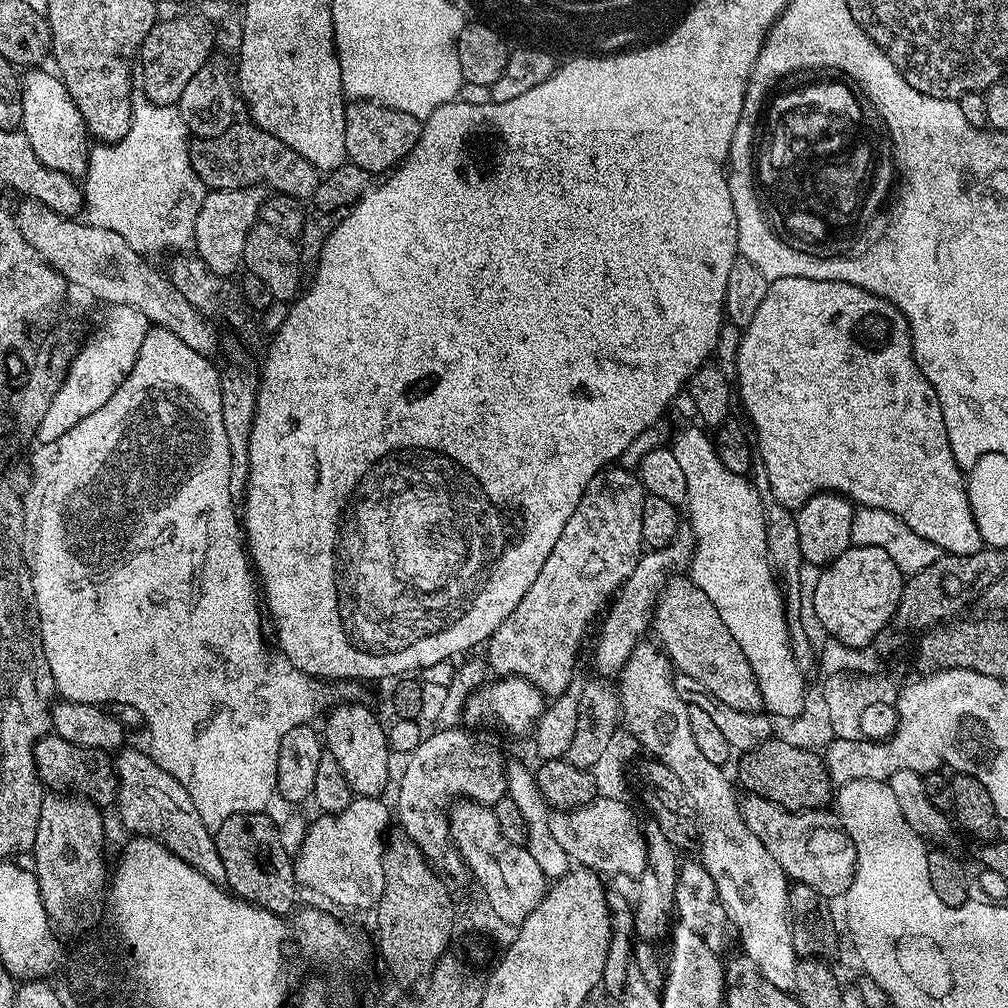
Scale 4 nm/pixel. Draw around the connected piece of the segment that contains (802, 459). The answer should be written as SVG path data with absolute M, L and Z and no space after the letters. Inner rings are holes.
M778 278L769 283L766 290L766 298L763 298L762 304L758 307L758 312L754 314L753 321L747 328L743 329L740 345L738 346L738 366L734 377L735 383L740 383L740 394L738 390L738 400L744 403L744 412L748 415L747 423L752 423L751 431L755 436L754 448L760 454L762 462L765 463L766 472L769 474L770 490L773 496L782 507L791 510L798 510L810 498L814 498L819 492L835 492L841 496L848 497L853 505L861 508L877 508L878 510L886 510L890 514L899 516L902 522L906 522L906 526L910 526L910 530L914 530L914 534L922 534L922 538L926 538L930 542L934 542L934 546L938 546L941 553L959 554L962 552L977 552L979 548L985 547L984 539L978 534L978 522L974 522L974 514L970 510L970 498L968 497L968 486L966 483L965 469L958 466L958 462L954 458L954 450L950 450L950 438L946 434L946 422L942 418L942 406L938 402L938 394L934 390L934 386L930 386L930 382L926 382L926 374L922 374L922 370L918 370L916 359L912 353L912 332L908 329L908 323L899 308L896 308L888 300L878 298L874 294L870 294L866 290L862 290L858 286L854 286L850 282L834 282L833 280L815 280L814 278Z

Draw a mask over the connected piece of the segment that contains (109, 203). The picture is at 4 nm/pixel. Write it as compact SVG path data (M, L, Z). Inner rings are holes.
M133 103L132 125L122 139L97 143L89 151L88 171L82 184L86 220L99 228L114 230L114 234L122 234L134 251L141 254L184 250L194 241L194 226L206 191L202 178L198 178L194 166L190 166L190 133L179 107L141 103Z

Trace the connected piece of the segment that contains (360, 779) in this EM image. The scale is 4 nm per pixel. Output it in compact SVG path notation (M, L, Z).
M364 702L337 703L327 716L328 721L322 727L322 740L326 751L334 754L338 766L342 766L342 774L346 774L346 782L352 793L356 796L383 797L383 792L388 788L388 775L392 772L394 759L385 725L380 725L379 718Z

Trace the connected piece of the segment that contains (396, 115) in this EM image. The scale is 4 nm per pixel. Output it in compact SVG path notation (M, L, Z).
M371 100L349 103L345 107L344 117L348 160L373 174L387 173L403 162L410 150L414 150L422 127L421 117L411 116L402 110L394 110L381 104L373 104Z

